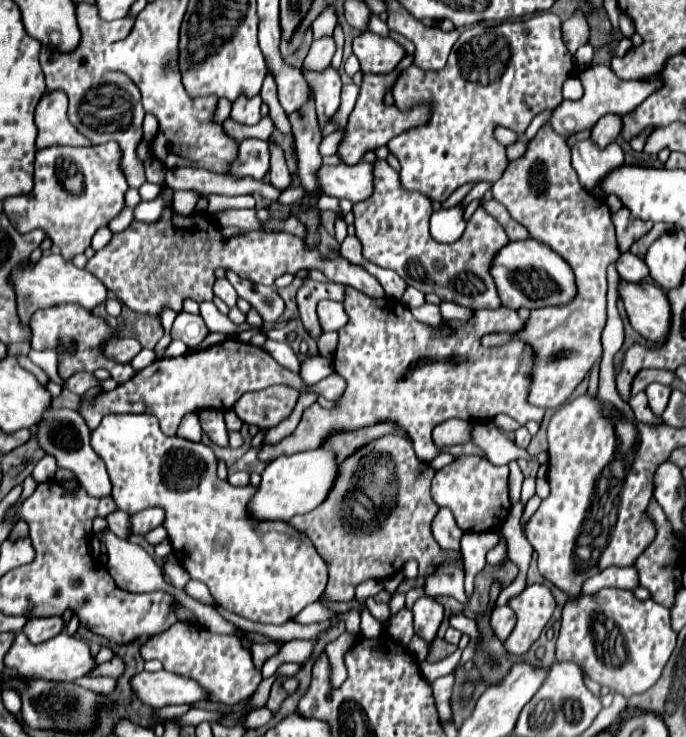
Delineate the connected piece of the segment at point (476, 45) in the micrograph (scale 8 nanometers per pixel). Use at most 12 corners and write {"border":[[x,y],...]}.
{"border":[[556,14],[474,26],[394,102],[434,108],[388,142],[404,188],[494,184],[574,74]]}

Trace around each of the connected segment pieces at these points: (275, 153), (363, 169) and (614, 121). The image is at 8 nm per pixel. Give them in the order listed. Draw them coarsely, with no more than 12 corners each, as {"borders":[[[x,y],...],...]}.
{"borders":[[[270,144],[270,184],[284,192],[292,178],[284,152]],[[374,164],[322,166],[328,196],[360,202],[374,192]],[[606,114],[592,128],[600,148],[622,132],[622,116]]]}

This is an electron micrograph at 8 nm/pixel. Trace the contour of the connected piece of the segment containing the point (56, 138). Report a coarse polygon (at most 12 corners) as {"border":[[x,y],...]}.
{"border":[[64,92],[42,96],[36,148],[92,146],[68,122]]}

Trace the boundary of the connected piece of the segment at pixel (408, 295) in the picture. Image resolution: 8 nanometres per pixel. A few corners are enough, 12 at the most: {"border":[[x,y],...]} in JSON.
{"border":[[408,286],[402,304],[408,308],[424,304],[424,294]]}

